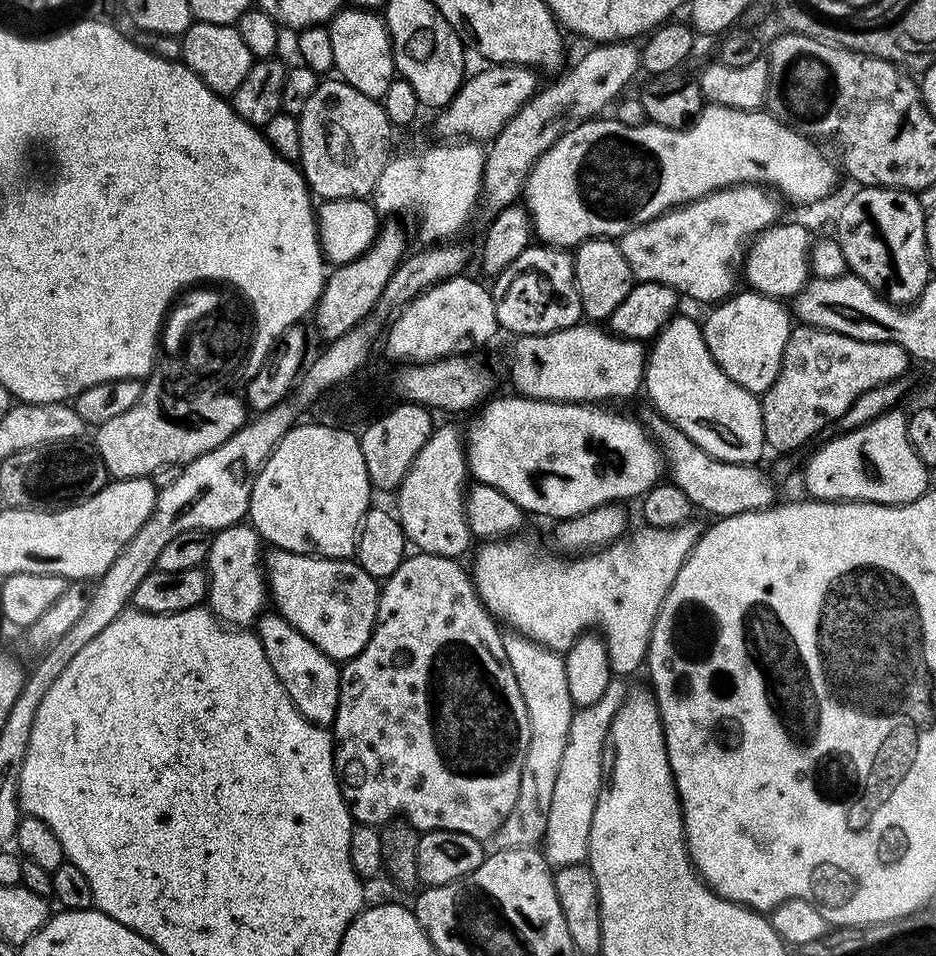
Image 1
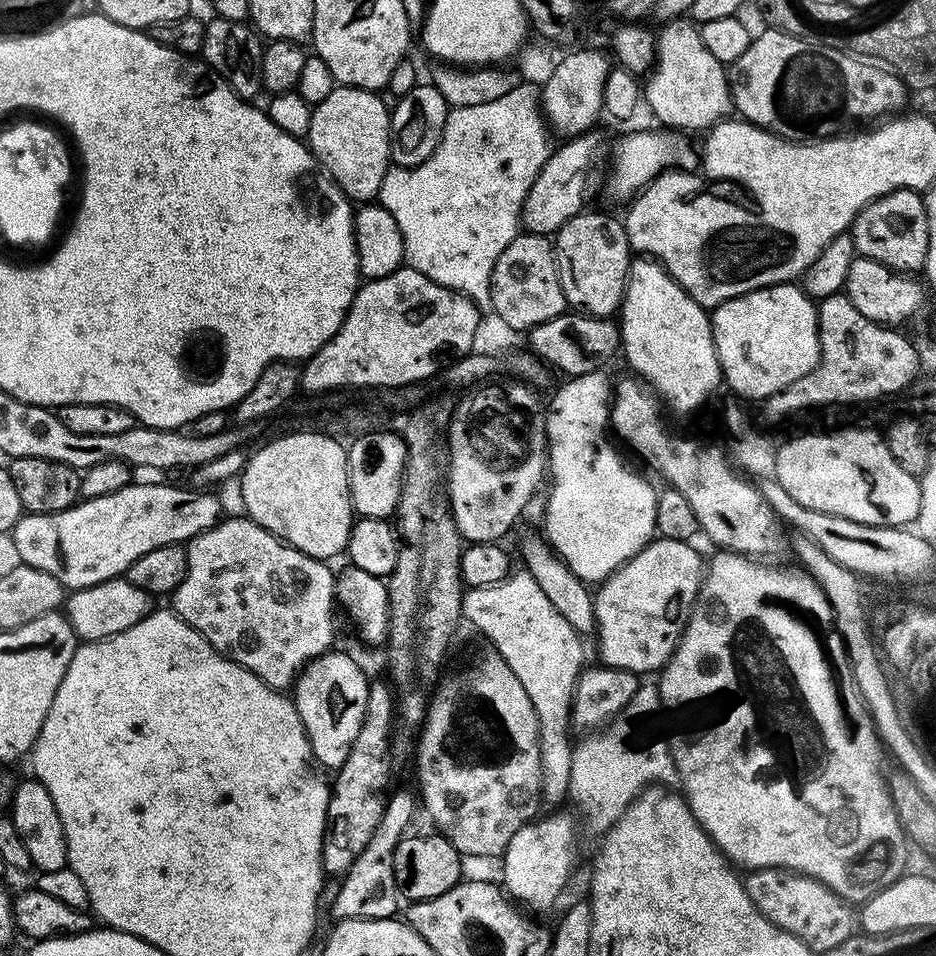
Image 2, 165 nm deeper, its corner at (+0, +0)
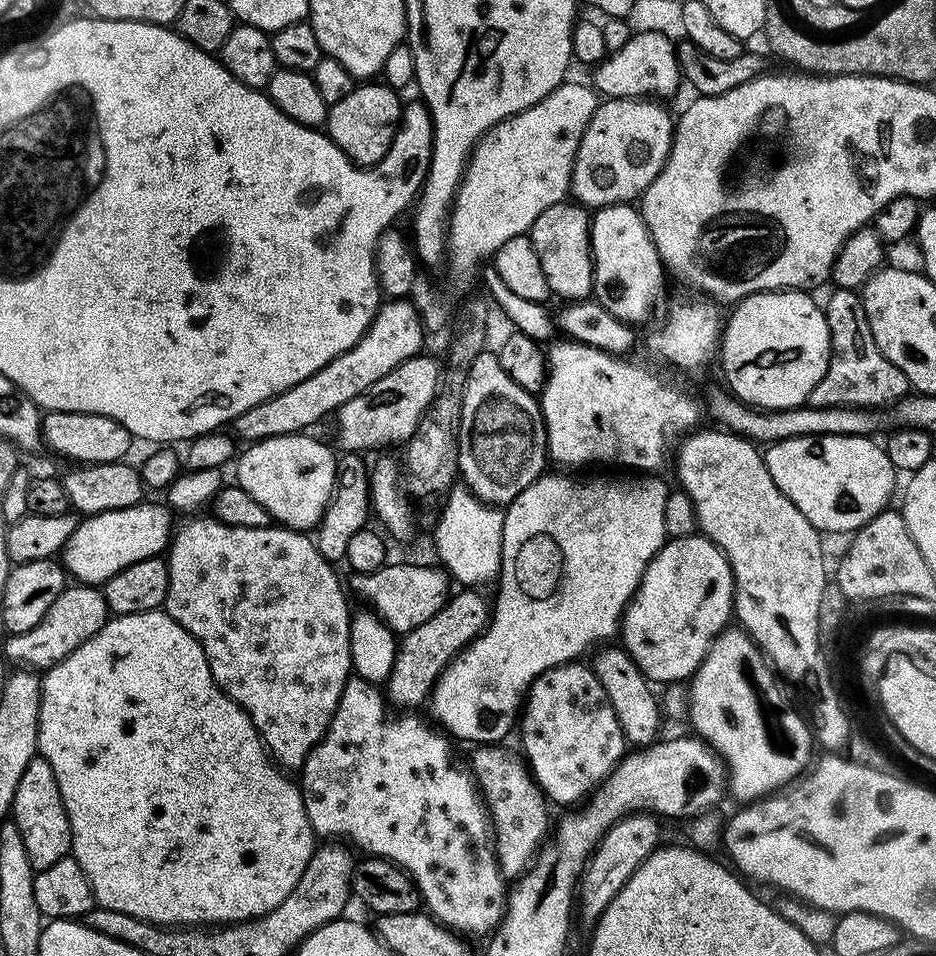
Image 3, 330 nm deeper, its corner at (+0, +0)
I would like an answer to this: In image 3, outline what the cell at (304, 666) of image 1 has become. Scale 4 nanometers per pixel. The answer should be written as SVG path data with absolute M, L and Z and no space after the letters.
M353 675L346 682L346 686L342 690L342 698L332 715L330 726L324 731L322 739L310 750L310 754L304 760L303 769L298 776L298 787L300 793L304 796L304 805L306 806L306 818L310 818L310 826L317 837L343 838L345 841L352 840L348 842L350 842L353 849L359 850L361 848L364 854L369 857L389 860L391 864L396 864L399 868L404 869L412 883L416 885L419 899L423 903L424 900L428 903L426 905L427 911L437 922L468 938L484 935L484 937L487 937L500 927L500 919L504 916L506 877L500 873L500 862L496 858L494 833L488 809L480 795L479 788L476 787L476 781L465 769L464 773L452 761L452 748L448 745L450 743L449 737L443 731L433 727L427 719L425 719L426 721L419 720L416 714L405 715L408 717L404 720L404 736L388 736L388 724L384 721L384 708L386 709L385 697L375 683L366 681L357 675Z

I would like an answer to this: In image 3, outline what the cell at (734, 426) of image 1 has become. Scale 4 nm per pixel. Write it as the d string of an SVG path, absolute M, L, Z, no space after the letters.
M615 204L591 213L592 256L595 260L595 299L610 314L633 326L652 316L664 292L666 269L656 243L639 211L632 204Z

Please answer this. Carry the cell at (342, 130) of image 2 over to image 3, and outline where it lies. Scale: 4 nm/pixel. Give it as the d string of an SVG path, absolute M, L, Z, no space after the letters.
M364 82L353 86L342 102L331 105L326 121L326 134L348 155L353 164L375 166L390 150L400 126L401 93L383 82Z

